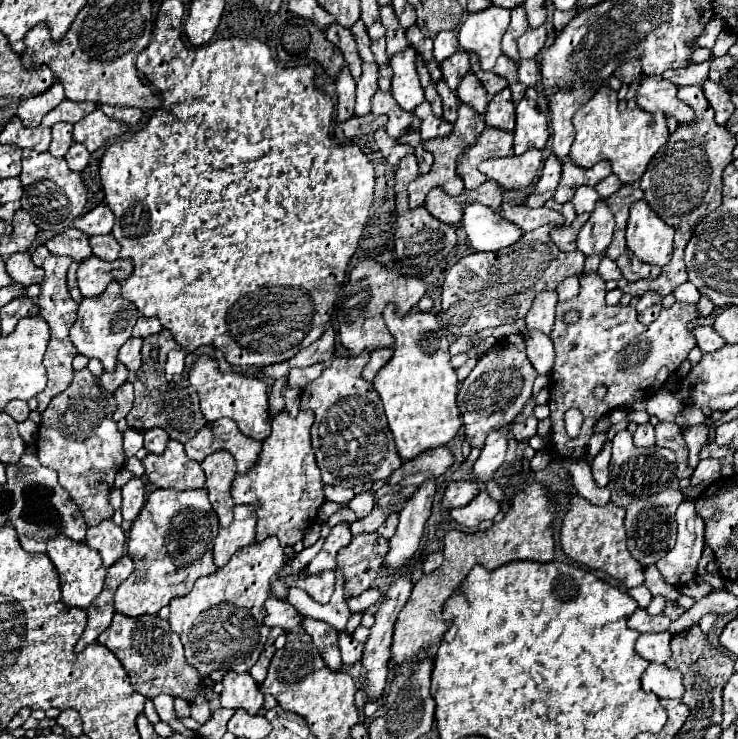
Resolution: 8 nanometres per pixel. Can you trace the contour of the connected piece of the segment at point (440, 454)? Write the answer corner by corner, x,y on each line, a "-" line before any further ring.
448,446
436,448
434,452
424,452
424,456
402,462
402,466
398,468
398,472
394,472
388,478
388,484
396,484
396,486
414,486
414,484
422,484
430,478
438,478
442,476
452,464
454,464
454,454
450,452

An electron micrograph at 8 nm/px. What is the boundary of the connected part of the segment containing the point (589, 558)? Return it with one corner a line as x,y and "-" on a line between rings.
574,496
570,510
562,522
560,544
568,558
588,568
606,572
608,576
620,580
626,588
634,588
644,582
644,566
638,560
634,560
626,548
624,510
612,502
606,506
596,506
596,504
590,504
586,498

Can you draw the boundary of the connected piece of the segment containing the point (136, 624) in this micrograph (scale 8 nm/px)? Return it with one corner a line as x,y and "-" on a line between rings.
116,612
110,628
98,636
98,642
116,654
116,658
126,668
136,692
144,694
146,698
156,698
158,694
172,694
188,702
194,700
200,680
194,668
190,668
190,664
186,662
182,642
178,634
172,632
168,620
162,620
156,614
130,618

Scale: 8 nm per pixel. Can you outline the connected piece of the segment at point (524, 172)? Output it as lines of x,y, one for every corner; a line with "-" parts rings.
526,152
522,156
508,156
502,160
484,160
478,168
488,180
494,180
504,190
528,188
542,166
542,152

